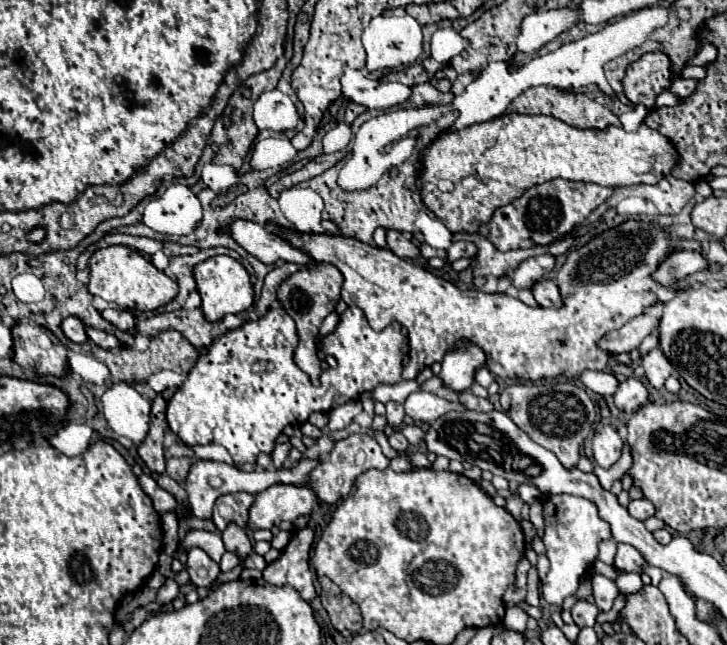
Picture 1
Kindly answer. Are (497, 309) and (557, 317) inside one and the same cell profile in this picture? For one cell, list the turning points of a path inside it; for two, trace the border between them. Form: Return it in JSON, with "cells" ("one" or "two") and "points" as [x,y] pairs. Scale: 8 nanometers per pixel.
{"cells":"one","points":[[527,328]]}

